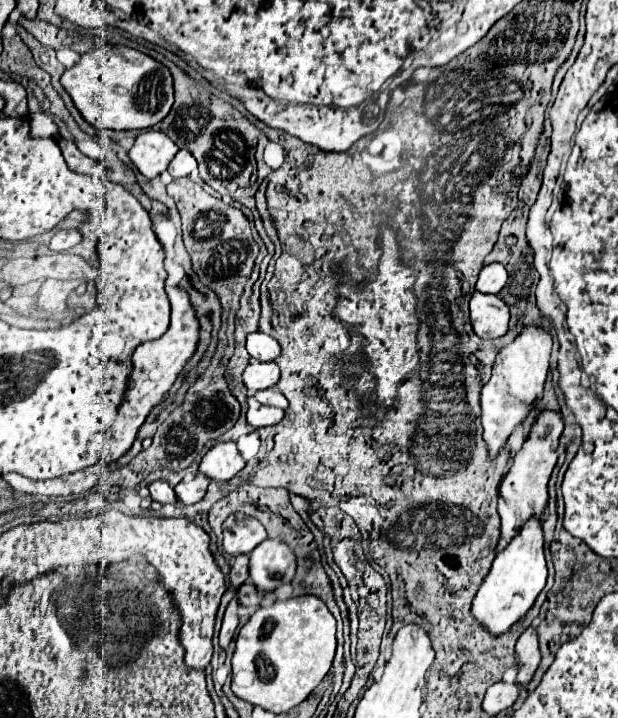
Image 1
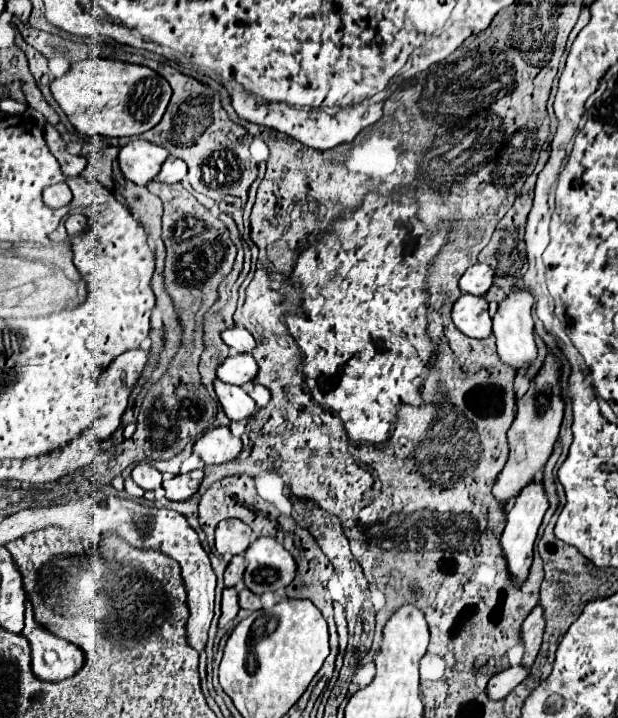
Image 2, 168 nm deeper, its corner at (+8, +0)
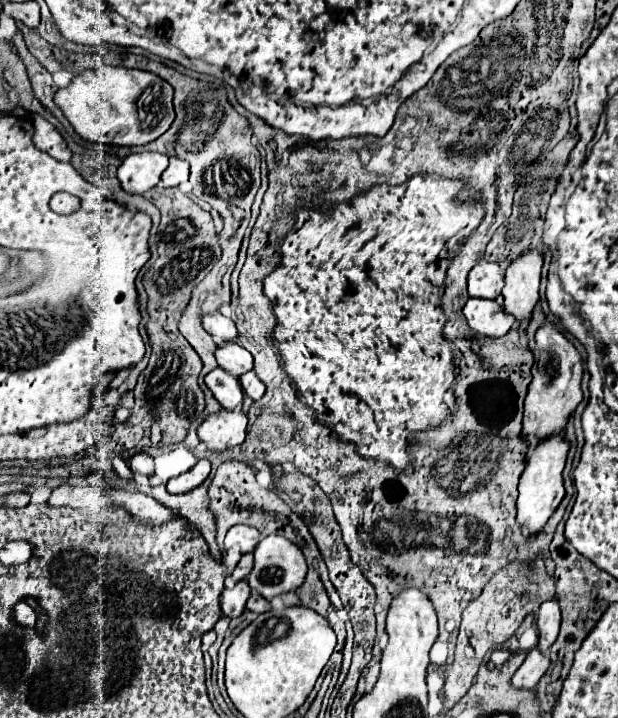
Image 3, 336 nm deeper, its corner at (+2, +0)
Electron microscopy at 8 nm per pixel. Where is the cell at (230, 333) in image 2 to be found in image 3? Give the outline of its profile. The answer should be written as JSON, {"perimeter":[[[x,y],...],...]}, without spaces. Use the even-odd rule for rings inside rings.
{"perimeter":[[[220,312],[204,316],[204,318],[202,318],[202,326],[204,326],[204,330],[216,340],[216,344],[226,344],[228,340],[234,340],[234,342],[238,340],[236,324],[234,324],[230,318],[222,316]]]}

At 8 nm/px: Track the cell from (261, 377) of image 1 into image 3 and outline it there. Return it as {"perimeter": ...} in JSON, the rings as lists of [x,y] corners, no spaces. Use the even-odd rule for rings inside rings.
{"perimeter":[[[228,342],[224,346],[220,346],[216,350],[216,360],[218,360],[218,366],[226,372],[230,372],[232,376],[242,376],[242,372],[250,372],[252,366],[254,366],[254,360],[250,356],[248,350],[244,350],[242,346],[234,344],[234,342]]]}

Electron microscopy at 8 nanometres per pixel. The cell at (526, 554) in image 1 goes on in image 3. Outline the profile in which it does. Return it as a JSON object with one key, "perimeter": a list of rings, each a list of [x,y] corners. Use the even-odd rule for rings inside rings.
{"perimeter":[[[554,434],[546,440],[542,440],[538,444],[538,448],[534,448],[534,452],[530,454],[526,470],[520,476],[520,486],[518,486],[520,496],[516,502],[516,508],[518,508],[516,520],[518,520],[524,536],[536,536],[538,532],[542,532],[548,518],[554,514],[554,510],[562,502],[562,498],[564,498],[562,470],[564,470],[566,454],[568,454],[568,442],[564,440],[562,434]]]}

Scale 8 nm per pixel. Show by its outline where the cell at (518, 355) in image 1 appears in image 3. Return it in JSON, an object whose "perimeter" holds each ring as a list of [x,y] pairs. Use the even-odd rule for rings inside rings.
{"perimeter":[[[524,252],[506,270],[506,286],[502,290],[504,310],[514,316],[514,328],[530,322],[532,310],[538,302],[542,256],[538,252]]]}

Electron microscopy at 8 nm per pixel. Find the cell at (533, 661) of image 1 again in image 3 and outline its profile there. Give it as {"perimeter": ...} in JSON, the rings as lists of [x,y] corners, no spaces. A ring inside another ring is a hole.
{"perimeter":[[[556,600],[542,602],[542,606],[538,610],[536,624],[538,624],[538,632],[540,632],[538,650],[546,652],[554,644],[558,630],[560,630],[560,606]]]}

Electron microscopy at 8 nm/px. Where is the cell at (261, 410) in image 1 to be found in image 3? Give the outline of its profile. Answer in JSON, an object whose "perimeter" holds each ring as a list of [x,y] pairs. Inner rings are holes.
{"perimeter":[[[214,368],[204,378],[206,386],[212,390],[214,398],[226,408],[226,410],[240,410],[242,408],[242,386],[238,386],[238,380],[224,372],[222,368]]]}

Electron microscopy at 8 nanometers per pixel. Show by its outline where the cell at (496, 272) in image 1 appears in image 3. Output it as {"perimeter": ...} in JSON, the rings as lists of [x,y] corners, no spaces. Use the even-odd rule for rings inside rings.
{"perimeter":[[[480,260],[468,274],[468,294],[472,298],[496,298],[504,286],[504,274],[498,264]]]}

